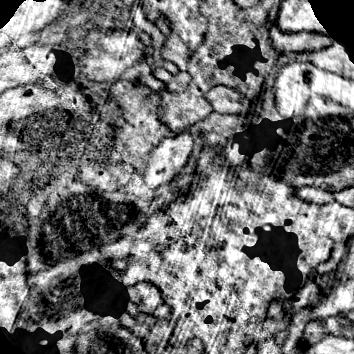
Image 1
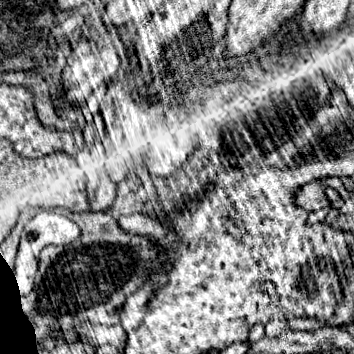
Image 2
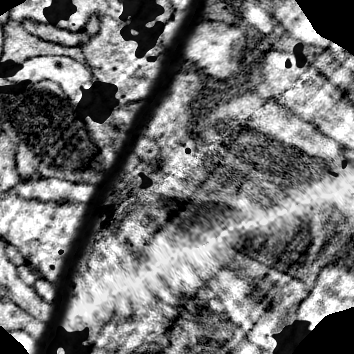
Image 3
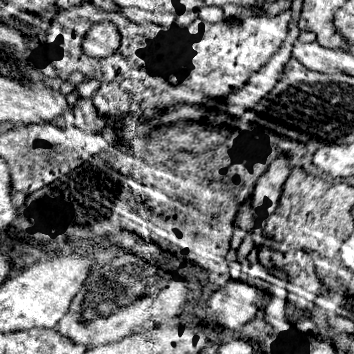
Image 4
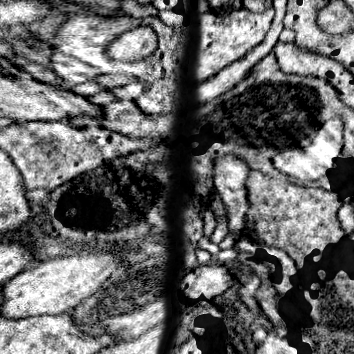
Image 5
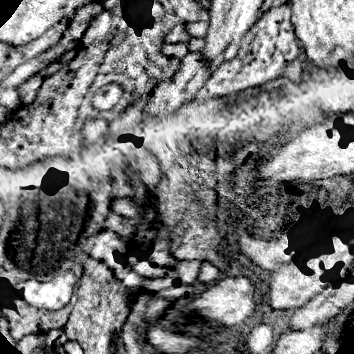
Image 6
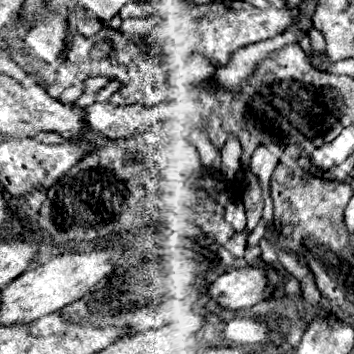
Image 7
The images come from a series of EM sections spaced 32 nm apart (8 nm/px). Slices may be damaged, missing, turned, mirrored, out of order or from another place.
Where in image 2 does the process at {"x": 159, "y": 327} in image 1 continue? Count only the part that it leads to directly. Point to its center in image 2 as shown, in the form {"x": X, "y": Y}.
{"x": 352, "y": 221}

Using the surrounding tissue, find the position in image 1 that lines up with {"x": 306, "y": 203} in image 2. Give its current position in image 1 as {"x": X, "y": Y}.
{"x": 154, "y": 293}

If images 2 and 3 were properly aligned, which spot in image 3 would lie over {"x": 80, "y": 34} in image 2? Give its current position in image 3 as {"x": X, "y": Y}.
{"x": 257, "y": 33}

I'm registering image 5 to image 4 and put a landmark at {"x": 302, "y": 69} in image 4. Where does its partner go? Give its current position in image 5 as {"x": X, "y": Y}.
{"x": 276, "y": 68}

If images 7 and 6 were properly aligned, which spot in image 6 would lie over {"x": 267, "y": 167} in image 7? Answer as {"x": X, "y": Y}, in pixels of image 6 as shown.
{"x": 103, "y": 250}

